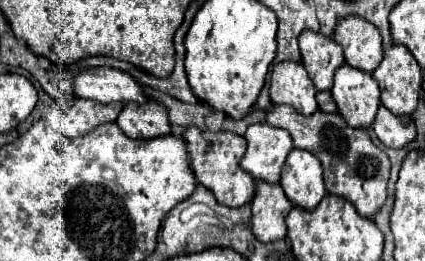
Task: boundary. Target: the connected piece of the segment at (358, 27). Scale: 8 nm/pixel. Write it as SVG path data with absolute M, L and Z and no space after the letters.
M339 17L333 31L333 41L343 47L345 61L361 71L371 73L383 59L381 35L377 27L363 17Z

